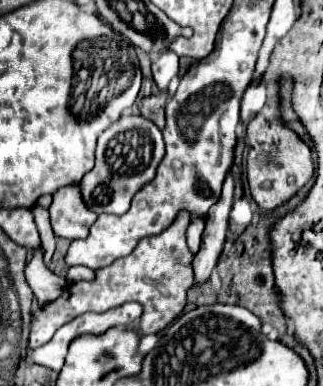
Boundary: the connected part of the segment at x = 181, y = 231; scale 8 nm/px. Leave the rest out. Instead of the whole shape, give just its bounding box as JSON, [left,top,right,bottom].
[29,214,193,348]

